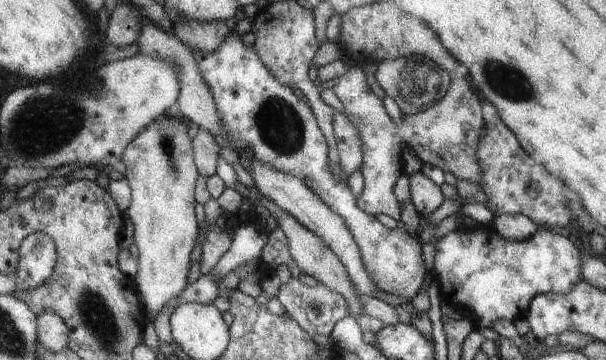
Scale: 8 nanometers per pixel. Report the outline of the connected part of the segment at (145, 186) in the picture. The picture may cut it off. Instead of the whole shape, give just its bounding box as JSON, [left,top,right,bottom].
[122,115,198,321]

